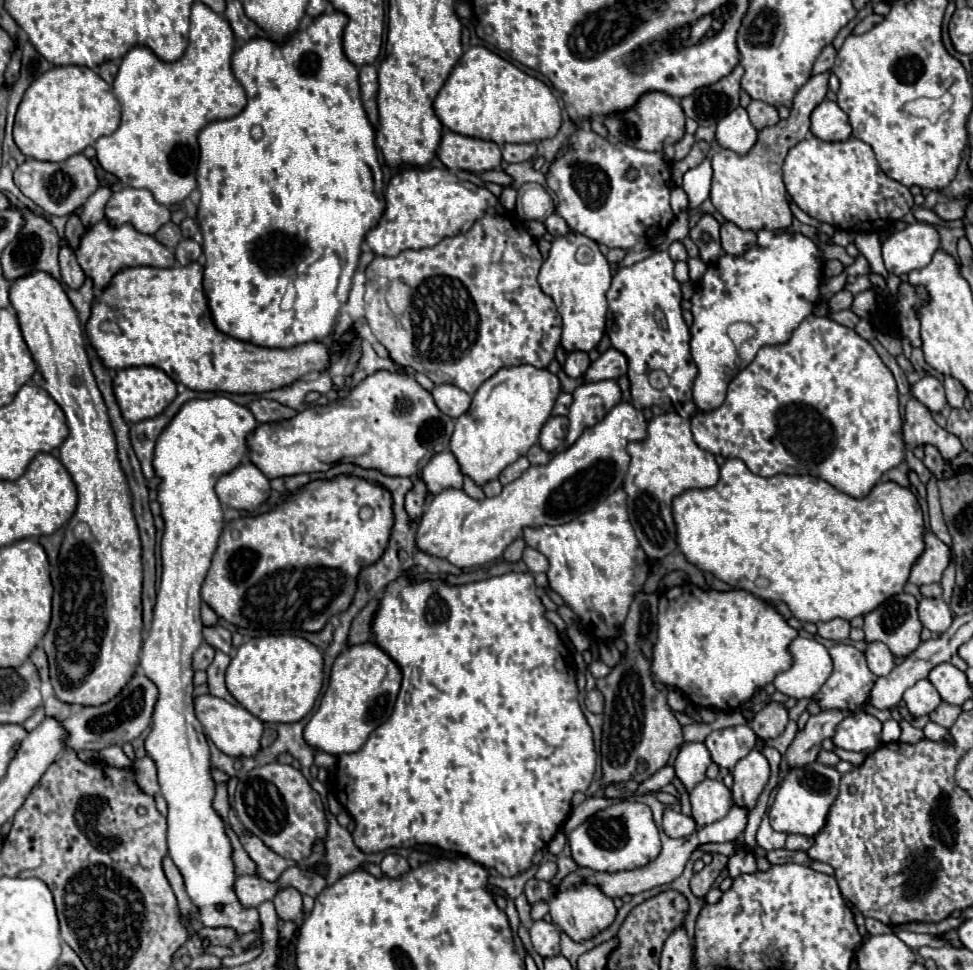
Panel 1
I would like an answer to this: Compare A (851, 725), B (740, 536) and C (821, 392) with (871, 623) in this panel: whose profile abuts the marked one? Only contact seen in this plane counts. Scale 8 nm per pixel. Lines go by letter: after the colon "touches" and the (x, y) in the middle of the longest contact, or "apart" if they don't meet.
A: apart
B: touches (882, 602)
C: apart

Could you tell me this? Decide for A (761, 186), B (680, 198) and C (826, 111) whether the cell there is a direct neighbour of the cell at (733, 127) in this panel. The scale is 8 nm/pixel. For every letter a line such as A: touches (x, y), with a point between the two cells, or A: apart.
A: touches (737, 153)
B: apart
C: apart

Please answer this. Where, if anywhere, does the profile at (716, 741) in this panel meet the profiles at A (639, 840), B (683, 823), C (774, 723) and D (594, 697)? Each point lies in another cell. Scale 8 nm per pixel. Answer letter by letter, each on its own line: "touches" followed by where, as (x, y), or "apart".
A: apart
B: apart
C: touches (754, 732)
D: apart

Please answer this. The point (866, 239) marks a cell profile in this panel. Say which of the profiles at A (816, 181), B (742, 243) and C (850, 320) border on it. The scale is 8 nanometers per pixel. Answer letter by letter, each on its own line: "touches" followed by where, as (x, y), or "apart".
A: touches (868, 231)
B: apart
C: apart

